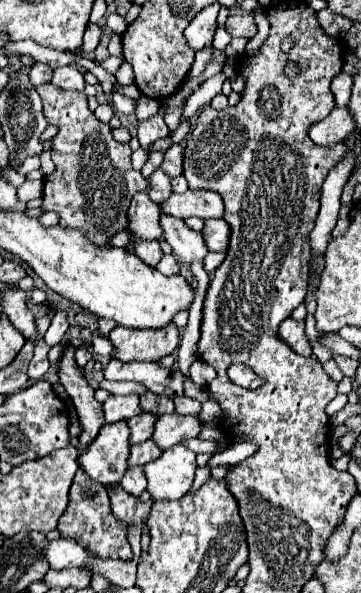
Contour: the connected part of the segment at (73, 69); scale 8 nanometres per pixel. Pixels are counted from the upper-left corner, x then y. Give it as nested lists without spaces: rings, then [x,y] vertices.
[[[75,65],[54,69],[51,83],[61,89],[77,91],[83,91],[86,85],[83,73]]]

